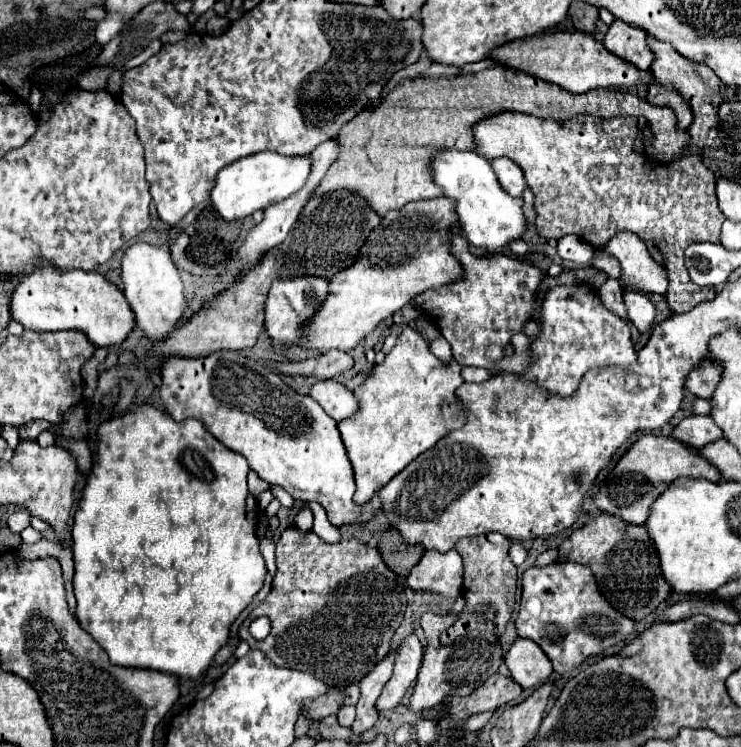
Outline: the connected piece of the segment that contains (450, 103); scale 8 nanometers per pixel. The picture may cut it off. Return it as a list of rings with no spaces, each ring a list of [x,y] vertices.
[[[486,69],[470,75],[456,77],[414,77],[402,79],[380,105],[374,109],[364,109],[358,117],[342,125],[338,141],[338,159],[330,165],[328,173],[320,181],[314,197],[324,197],[332,191],[354,191],[368,201],[380,217],[386,211],[402,209],[410,201],[422,201],[440,197],[442,189],[434,185],[430,173],[430,157],[442,149],[472,151],[472,125],[482,117],[496,115],[500,111],[520,111],[538,117],[552,117],[562,121],[564,117],[586,114],[596,117],[640,117],[648,121],[654,131],[654,143],[646,145],[646,151],[656,157],[686,155],[688,133],[676,129],[674,113],[668,107],[656,107],[648,101],[638,99],[638,95],[618,89],[594,89],[582,95],[574,95],[554,83],[536,79],[526,73],[516,73],[512,69]]]

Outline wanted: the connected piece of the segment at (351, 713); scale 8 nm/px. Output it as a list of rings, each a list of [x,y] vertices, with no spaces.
[[[344,705],[344,707],[340,707],[340,711],[338,711],[338,723],[340,723],[342,727],[350,727],[352,721],[354,721],[354,717],[356,717],[356,707],[354,707],[354,705]]]

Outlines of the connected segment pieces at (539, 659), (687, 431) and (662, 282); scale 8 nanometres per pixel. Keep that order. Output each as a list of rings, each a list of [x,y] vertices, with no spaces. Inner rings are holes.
[[[516,637],[508,653],[504,655],[504,663],[508,665],[512,679],[524,689],[540,685],[552,673],[552,663],[542,651],[542,647],[524,637]]]
[[[692,415],[682,419],[670,433],[670,437],[678,439],[680,443],[692,445],[696,449],[704,447],[710,441],[716,441],[722,437],[722,431],[714,421],[710,421],[708,415]]]
[[[616,233],[602,251],[616,257],[622,265],[624,285],[644,293],[664,295],[668,289],[668,273],[658,265],[636,233]]]

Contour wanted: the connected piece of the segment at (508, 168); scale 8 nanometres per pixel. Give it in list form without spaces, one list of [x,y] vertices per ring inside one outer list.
[[[498,157],[498,159],[490,161],[490,163],[492,163],[492,169],[494,169],[502,189],[506,189],[506,193],[510,193],[512,197],[520,197],[522,191],[526,189],[522,169],[514,161],[510,161],[506,157]]]

